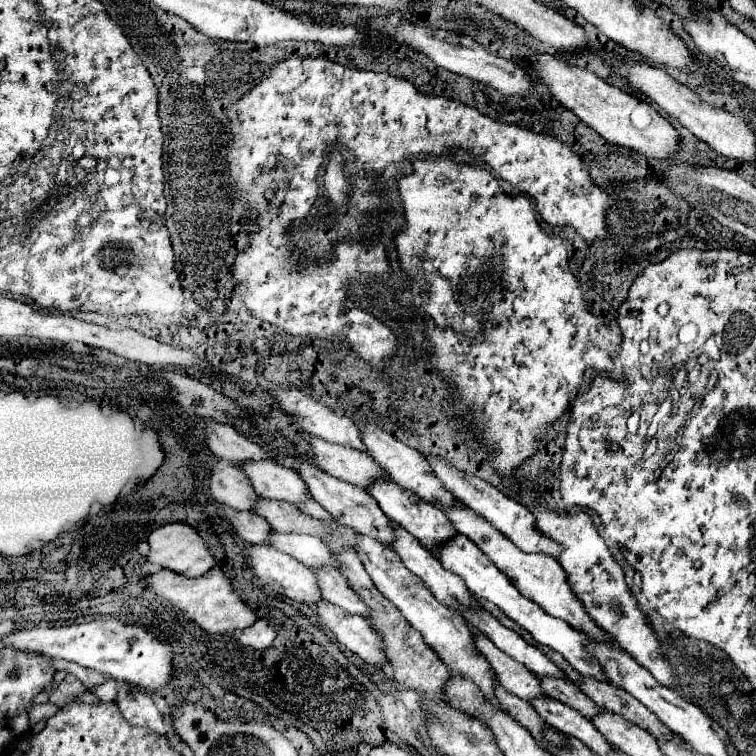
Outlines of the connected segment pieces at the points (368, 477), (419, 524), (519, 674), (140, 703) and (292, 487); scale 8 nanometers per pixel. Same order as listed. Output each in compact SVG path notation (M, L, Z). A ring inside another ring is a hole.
M308 436L308 444L312 448L318 468L334 478L366 488L376 478L386 476L386 472L366 452L346 446L332 446L332 442L324 442L316 436Z
M388 478L388 482L376 482L376 486L368 486L368 494L372 494L372 498L378 502L382 512L390 520L394 520L402 528L406 528L426 548L428 546L436 548L440 542L446 542L448 538L452 538L456 534L450 520L436 506L422 502L422 498L416 498L416 494L412 494L412 490L400 490L400 486L396 486L396 482L392 482L390 478Z
M474 634L474 646L476 646L476 650L480 650L480 654L484 654L488 658L500 684L508 692L516 694L522 700L534 698L534 696L544 696L544 692L540 690L540 680L526 666L520 666L514 658L510 658L502 650L498 650L484 634Z
M118 684L118 696L116 696L116 702L124 714L124 718L130 722L130 724L136 724L136 726L148 726L152 730L156 730L158 734L164 734L164 720L156 708L156 704L152 702L150 696L146 696L144 692L140 690L132 690L130 686L124 686L124 684Z
M248 462L248 466L240 466L240 470L248 474L252 488L262 498L272 496L276 500L296 504L308 496L306 484L300 480L300 476L276 462Z

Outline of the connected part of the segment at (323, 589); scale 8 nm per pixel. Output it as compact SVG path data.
M324 566L324 570L312 570L316 574L316 580L320 582L320 594L324 594L324 600L330 604L336 604L344 608L350 614L366 614L368 608L360 602L358 594L348 586L344 576L332 568Z

